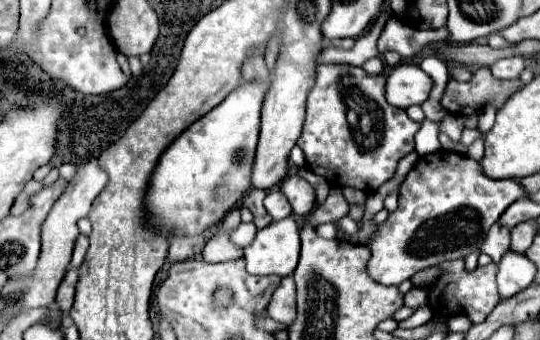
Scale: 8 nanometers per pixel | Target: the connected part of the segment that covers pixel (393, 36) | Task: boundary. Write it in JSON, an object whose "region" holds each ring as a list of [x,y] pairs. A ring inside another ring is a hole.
{"region":[[[392,16],[386,22],[386,26],[384,26],[384,30],[382,30],[380,38],[378,38],[378,50],[380,50],[380,54],[384,54],[388,50],[394,50],[402,58],[412,58],[426,44],[444,42],[448,34],[450,32],[446,32],[446,28],[440,28],[440,30],[418,30],[418,28],[412,28],[412,26],[404,24],[396,16]]]}

